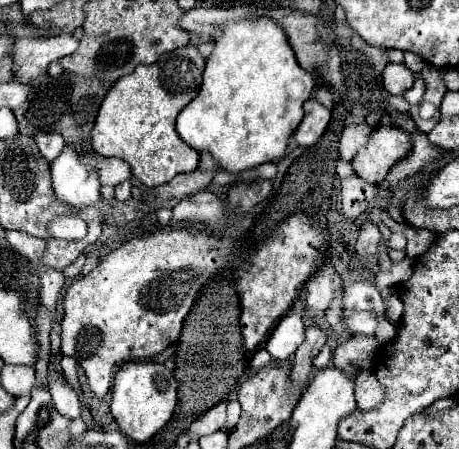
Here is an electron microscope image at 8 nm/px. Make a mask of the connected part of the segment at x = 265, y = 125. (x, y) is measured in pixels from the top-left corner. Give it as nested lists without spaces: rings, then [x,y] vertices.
[[[268,17],[230,23],[222,29],[222,35],[214,37],[214,41],[216,49],[206,61],[200,93],[180,111],[176,119],[180,139],[200,153],[210,153],[212,159],[228,173],[240,173],[260,163],[280,159],[286,151],[288,137],[304,117],[302,103],[312,95],[316,85],[314,77],[298,65],[286,35]]]

